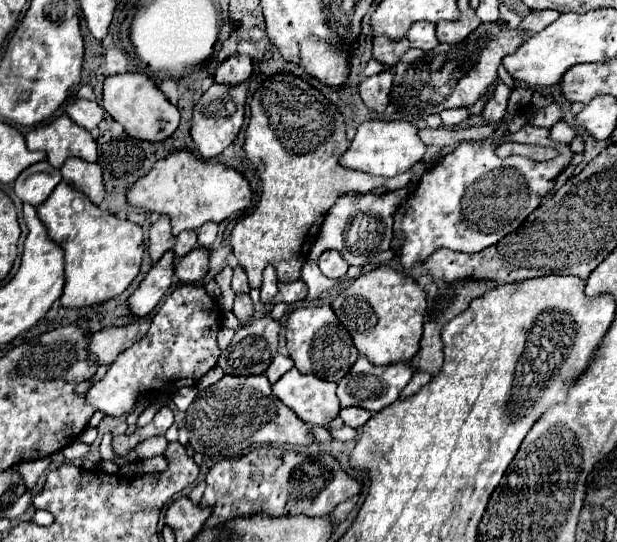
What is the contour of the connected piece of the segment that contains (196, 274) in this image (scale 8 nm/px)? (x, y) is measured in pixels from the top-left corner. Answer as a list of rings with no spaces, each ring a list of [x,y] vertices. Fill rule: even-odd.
[[[195,248],[191,254],[187,254],[175,262],[175,276],[183,284],[201,282],[209,270],[207,264],[209,264],[209,250],[207,248]]]

